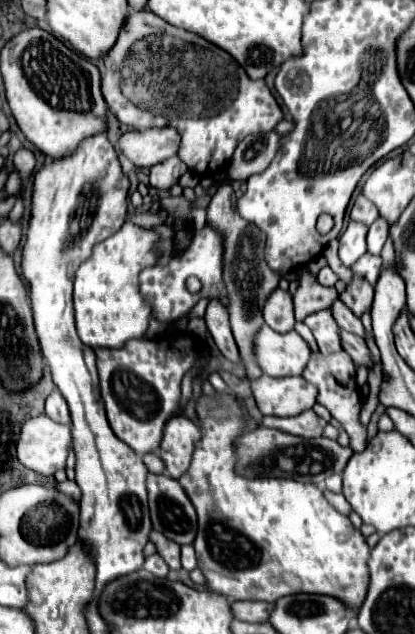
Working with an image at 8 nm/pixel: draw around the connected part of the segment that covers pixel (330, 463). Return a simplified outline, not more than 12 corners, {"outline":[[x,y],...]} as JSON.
{"outline":[[257,427],[237,439],[237,471],[323,485],[351,447]]}

